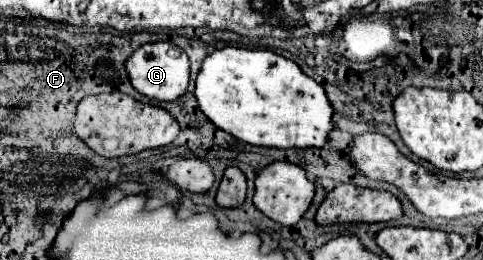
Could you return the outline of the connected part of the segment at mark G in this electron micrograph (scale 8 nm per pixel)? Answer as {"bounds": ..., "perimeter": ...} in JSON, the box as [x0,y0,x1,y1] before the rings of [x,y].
{"bounds":[127,41,189,101],"perimeter":[[[169,41],[159,43],[147,43],[141,45],[127,61],[127,73],[131,79],[131,85],[145,97],[157,99],[157,101],[175,101],[179,99],[189,85],[189,59],[183,49]]]}

